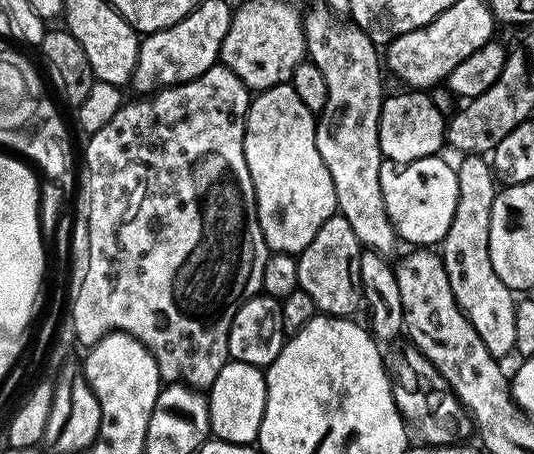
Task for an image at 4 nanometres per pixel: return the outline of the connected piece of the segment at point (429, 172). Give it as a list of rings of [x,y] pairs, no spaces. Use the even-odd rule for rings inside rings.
[[[435,154],[410,163],[386,159],[381,164],[379,189],[383,189],[383,205],[402,244],[433,249],[445,240],[447,229],[451,229],[451,217],[455,217],[455,204],[459,201],[459,181],[456,166],[441,158]]]

